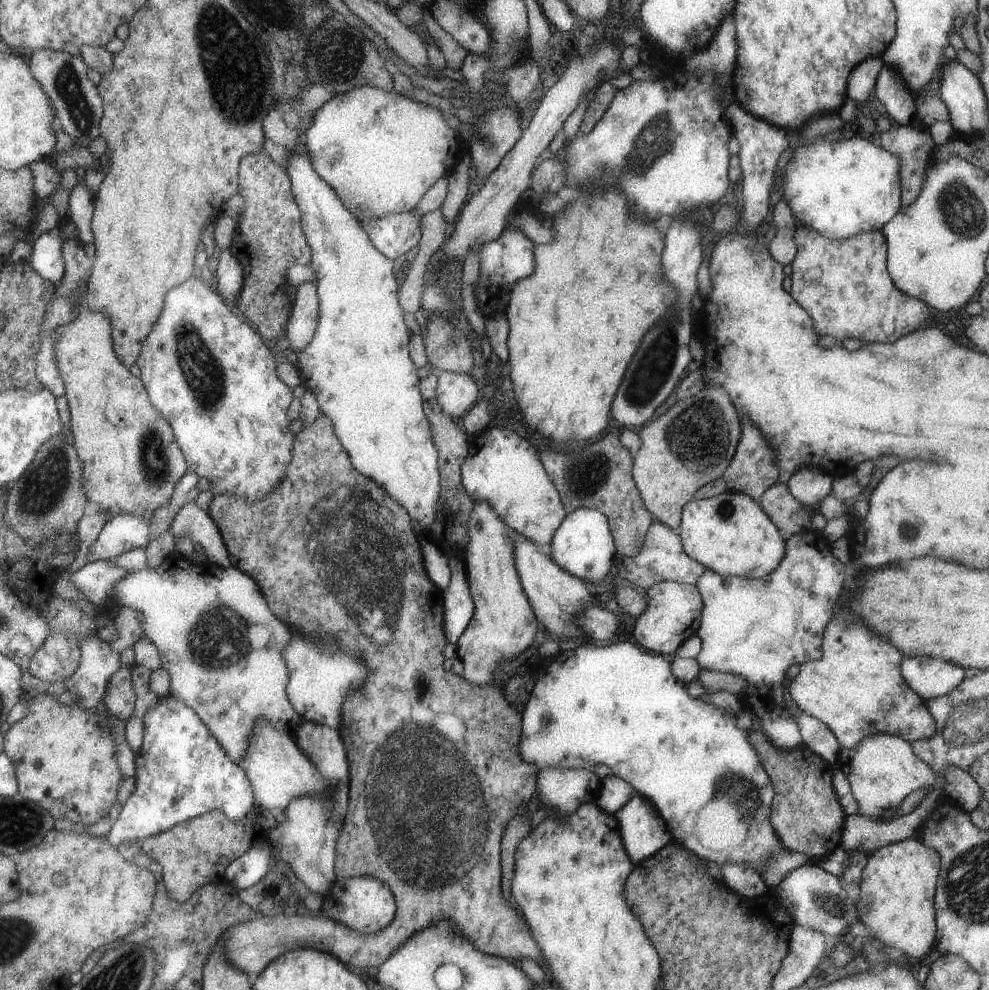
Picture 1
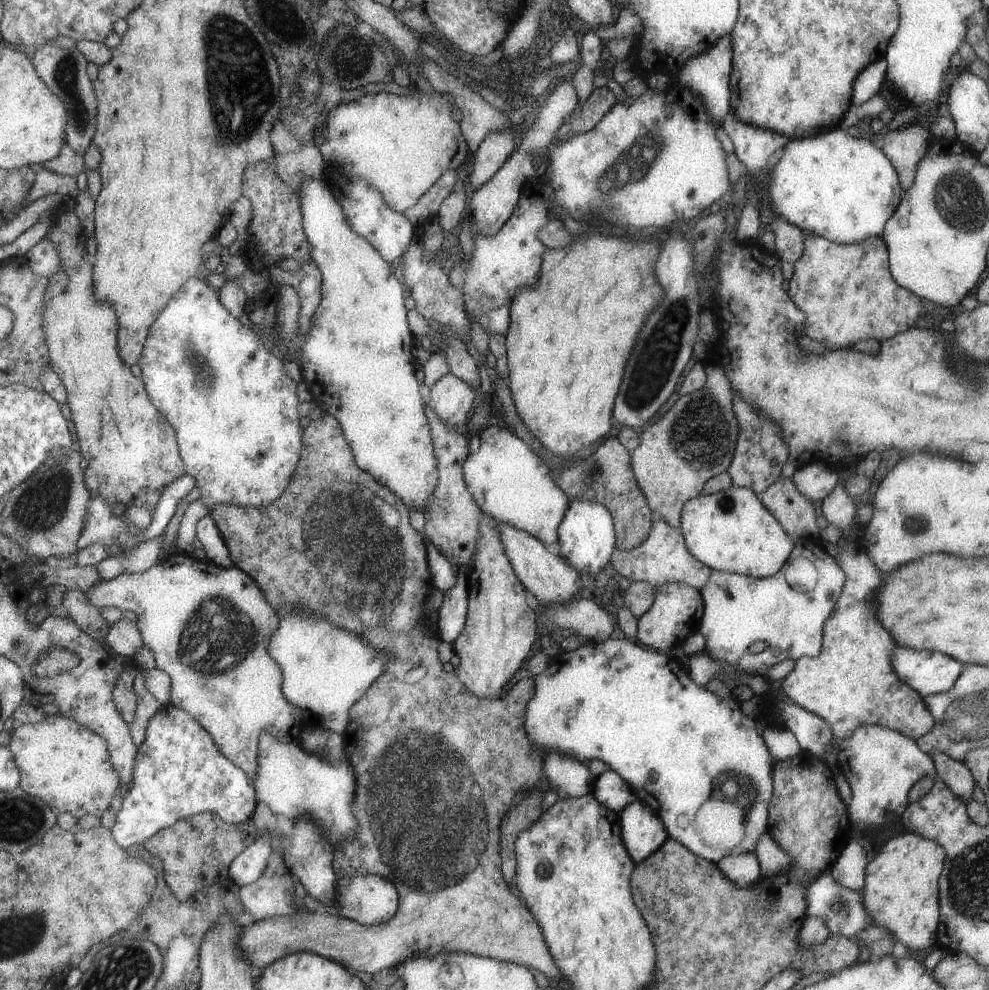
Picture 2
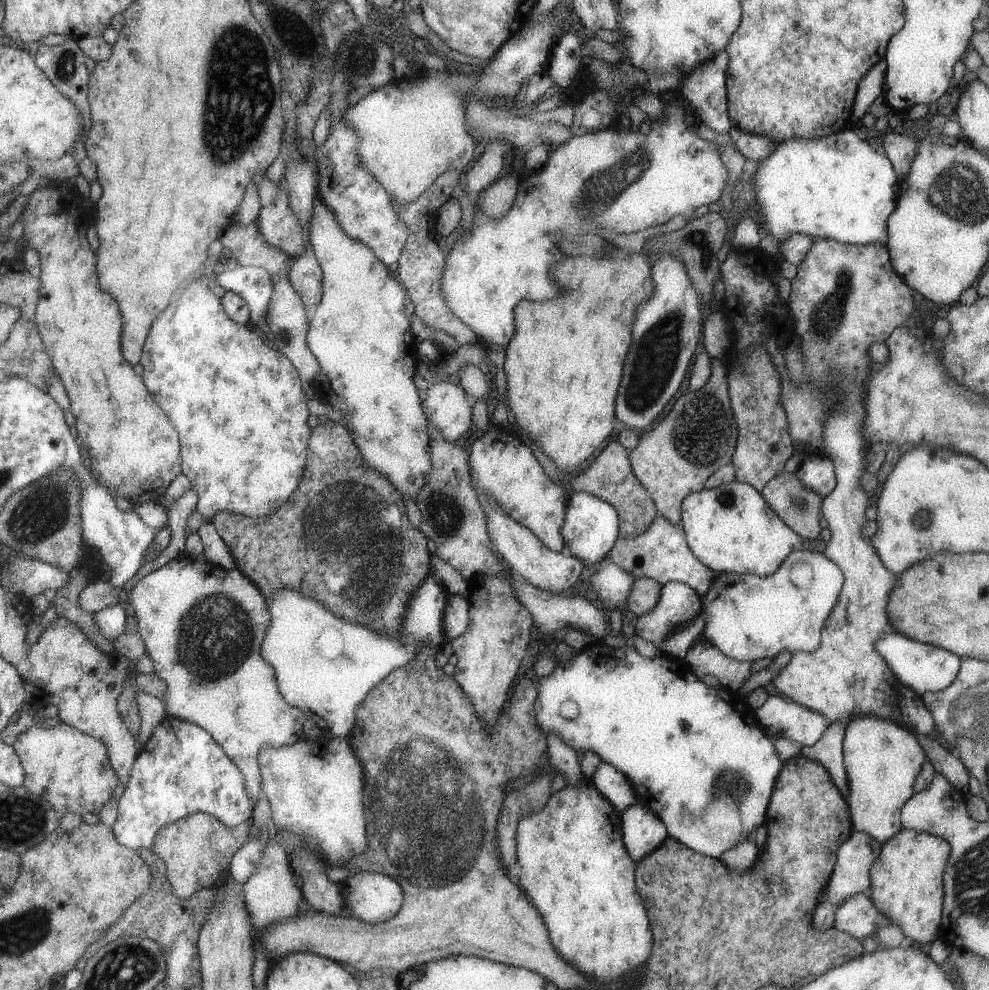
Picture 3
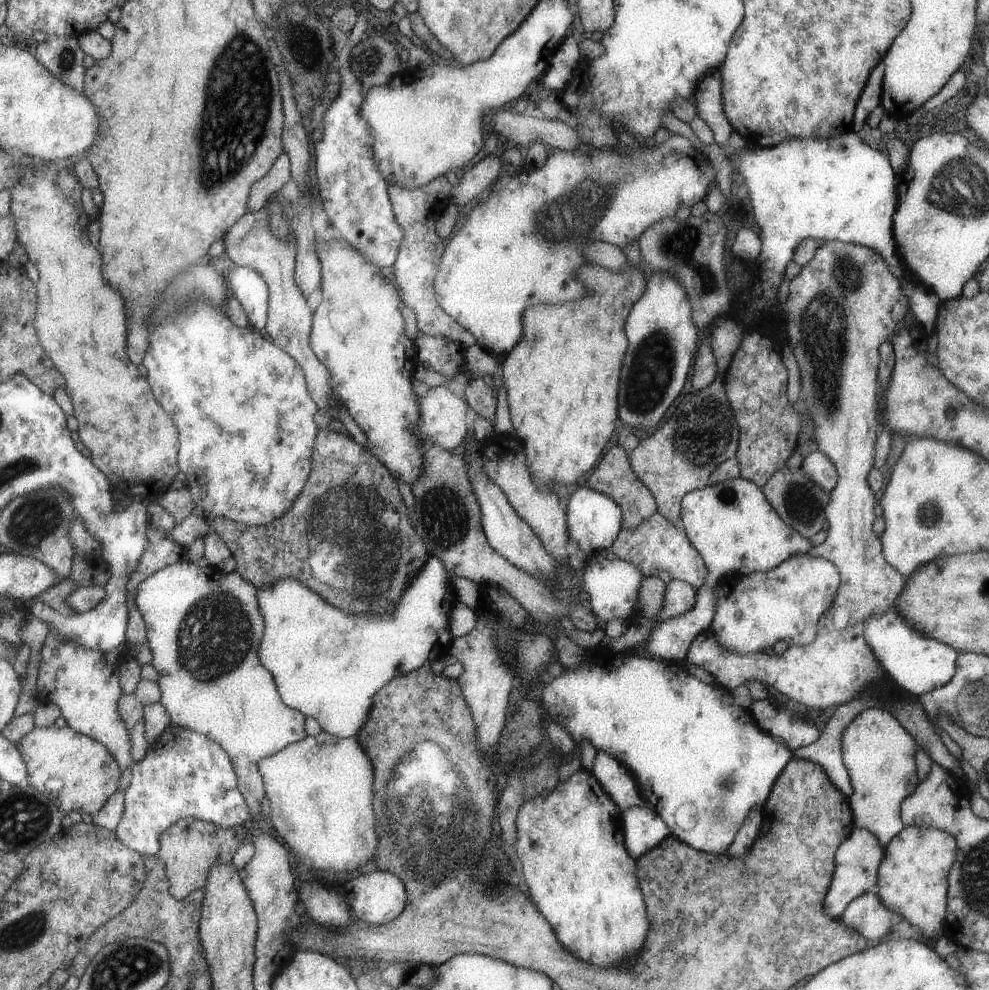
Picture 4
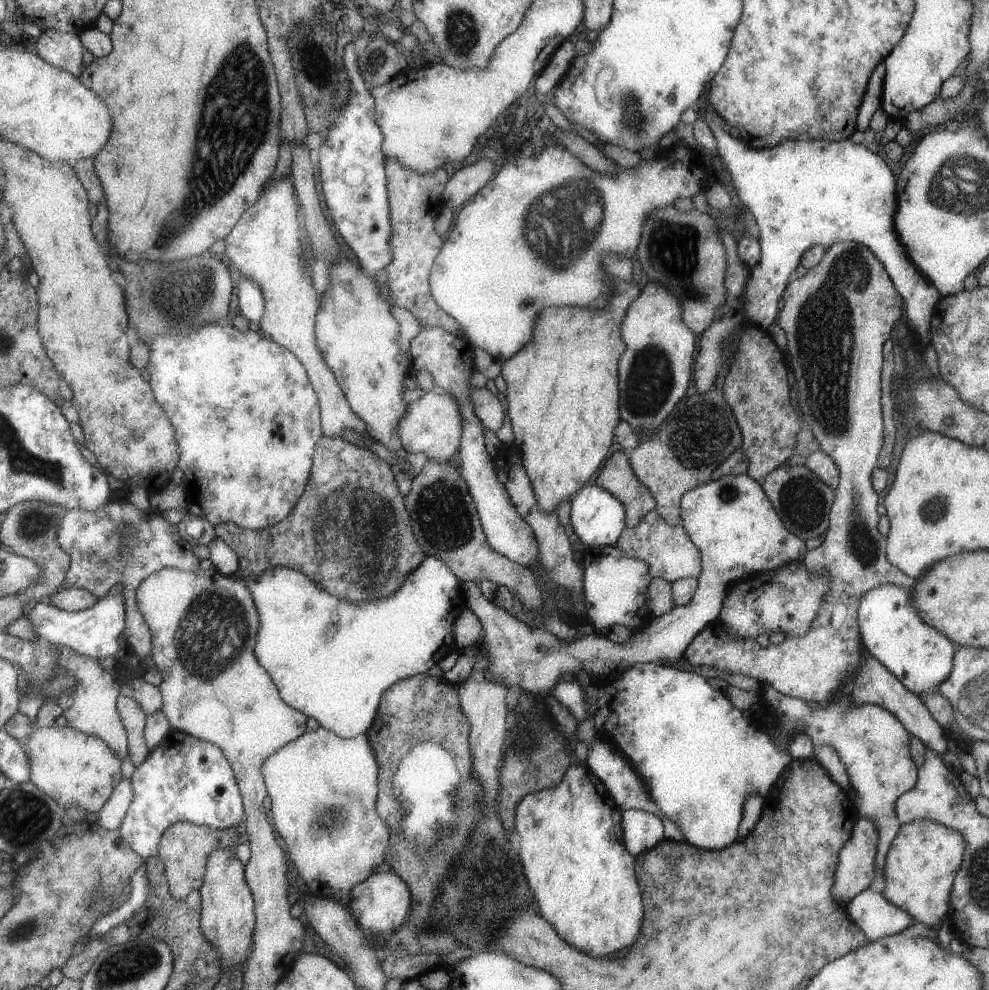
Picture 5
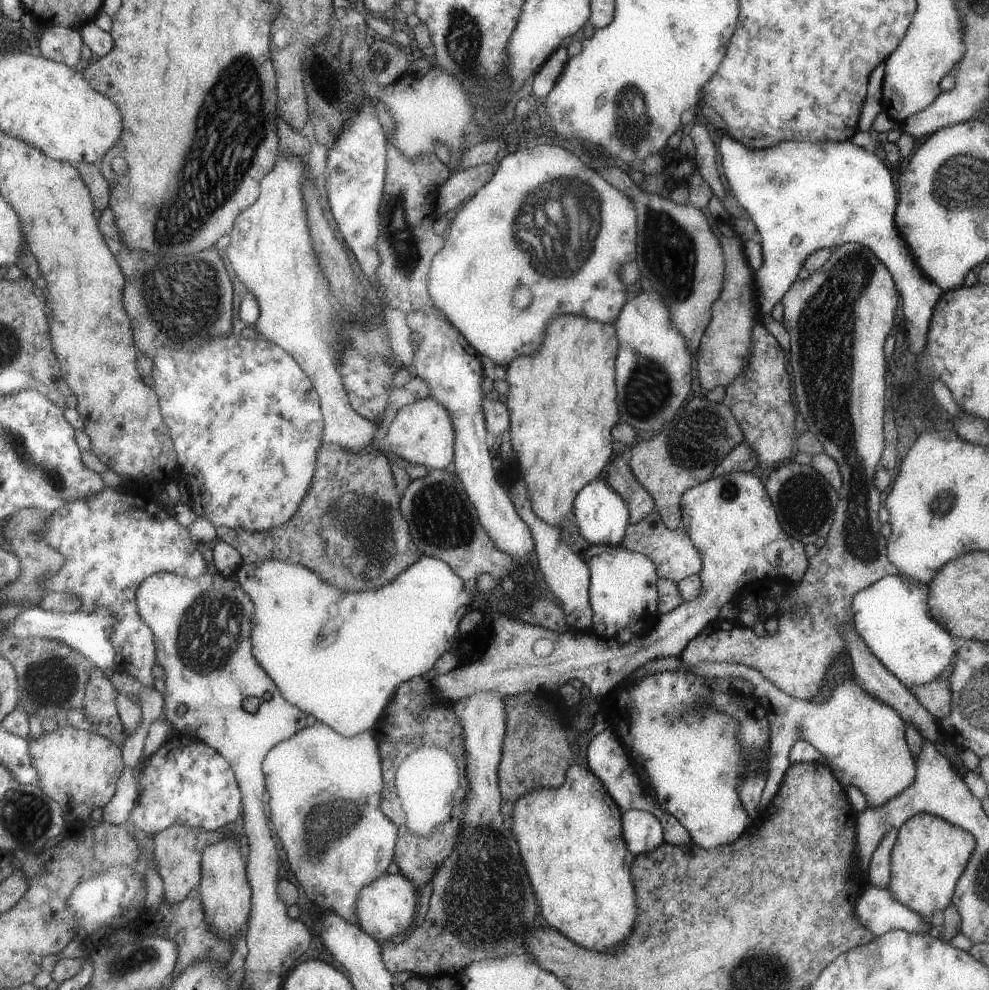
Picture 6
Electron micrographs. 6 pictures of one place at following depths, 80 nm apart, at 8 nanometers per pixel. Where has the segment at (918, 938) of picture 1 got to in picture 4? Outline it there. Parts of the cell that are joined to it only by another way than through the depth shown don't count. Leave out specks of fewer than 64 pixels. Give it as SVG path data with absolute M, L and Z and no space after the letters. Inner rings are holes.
M903 827L882 851L876 870L876 895L894 913L918 930L917 936L928 939L942 936L945 927L947 873L957 854L956 840L945 831L931 827Z

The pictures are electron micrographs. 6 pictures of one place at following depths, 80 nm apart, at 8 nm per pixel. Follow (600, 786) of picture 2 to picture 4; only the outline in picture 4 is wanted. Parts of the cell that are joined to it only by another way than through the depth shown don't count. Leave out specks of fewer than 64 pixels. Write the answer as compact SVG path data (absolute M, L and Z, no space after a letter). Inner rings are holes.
M596 751L590 773L598 779L621 812L629 807L644 806L644 800L633 774L625 765L617 762L617 759L611 758L604 752Z

